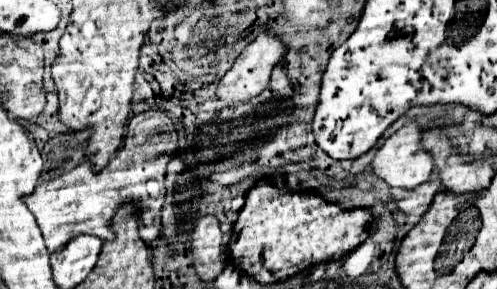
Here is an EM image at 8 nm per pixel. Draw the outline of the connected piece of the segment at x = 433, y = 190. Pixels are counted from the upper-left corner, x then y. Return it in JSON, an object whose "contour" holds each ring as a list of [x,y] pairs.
{"contour":[[[436,178],[426,182],[424,186],[418,186],[408,194],[408,190],[390,188],[390,200],[396,204],[396,210],[408,214],[408,216],[422,216],[430,208],[434,196],[440,192],[440,186],[436,186]]]}

